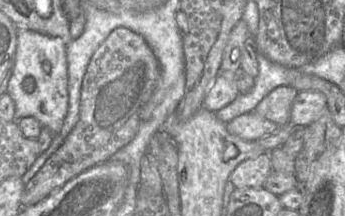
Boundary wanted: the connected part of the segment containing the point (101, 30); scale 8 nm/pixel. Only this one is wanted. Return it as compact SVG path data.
M108 18L108 19L98 19L92 21L88 26L84 28L83 33L75 40L71 40L71 43L67 45L67 64L68 64L68 93L69 93L69 105L68 111L64 118L63 126L60 132L54 135L52 142L48 149L42 152L30 169L22 176L22 181L26 185L42 168L48 158L59 148L62 144L64 138L68 135L68 133L73 129L76 123L79 120L79 112L80 112L80 96L81 96L81 85L83 76L86 72L87 66L90 62L91 57L101 45L101 43L108 37L108 35L118 27L127 28L128 25L117 25L117 23L122 22L120 18Z

